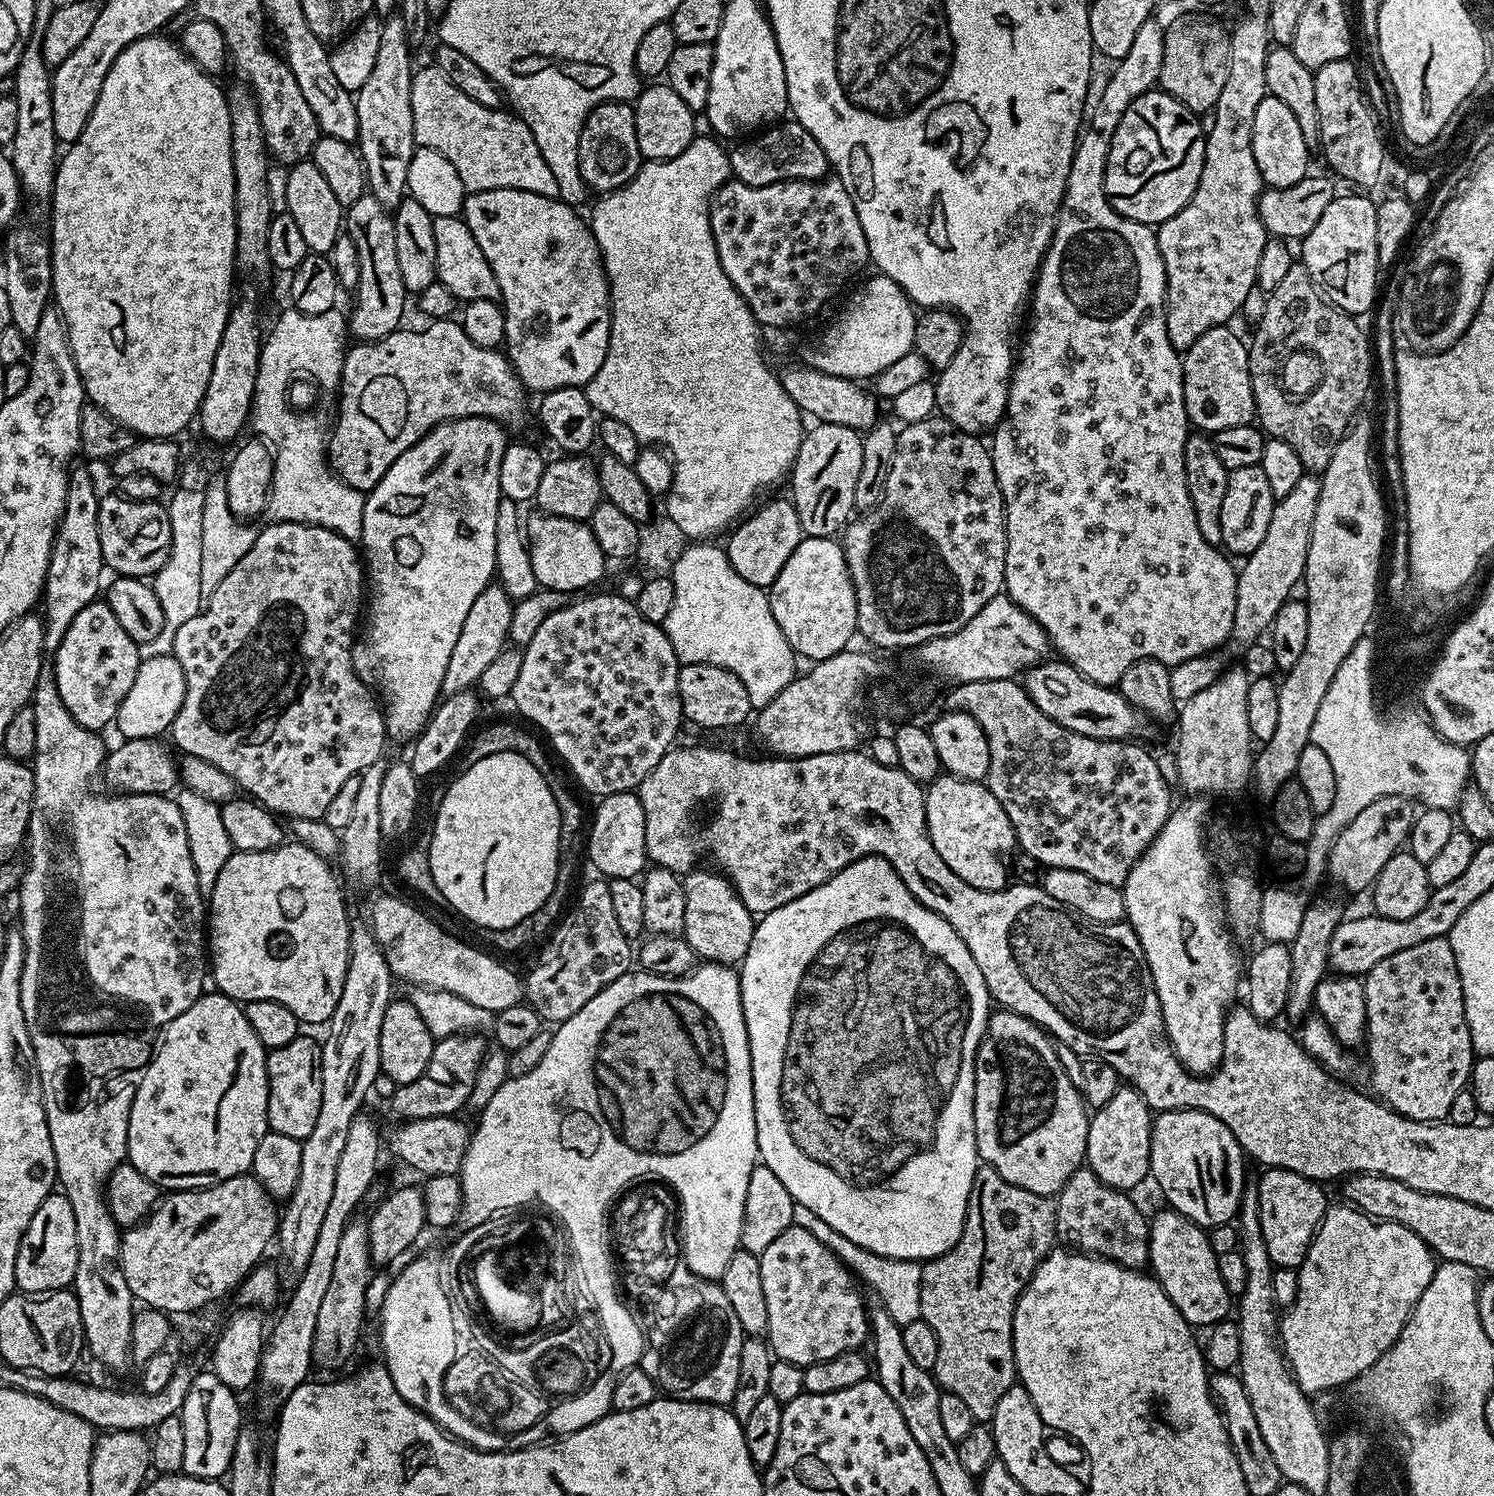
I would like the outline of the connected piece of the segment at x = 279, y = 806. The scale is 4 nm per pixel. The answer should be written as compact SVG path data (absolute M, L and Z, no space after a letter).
M268 522L265 525L264 529L261 527L257 531L254 546L246 550L238 566L234 566L234 570L230 570L230 574L218 582L218 590L214 590L211 600L203 605L202 611L190 618L190 622L182 622L175 636L171 637L171 655L175 656L186 674L186 696L170 729L171 743L184 756L202 758L218 766L218 770L225 772L235 782L237 789L244 791L245 788L248 791L245 793L251 799L263 804L277 817L292 816L293 821L323 820L326 806L330 806L330 801L334 794L338 794L346 778L360 776L375 760L385 755L384 713L377 697L370 691L369 685L360 681L352 665L352 650L358 636L356 623L362 620L360 603L366 600L366 572L357 545L342 538L334 530L298 522Z

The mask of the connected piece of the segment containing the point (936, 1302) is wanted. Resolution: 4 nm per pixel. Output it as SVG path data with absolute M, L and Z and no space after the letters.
M981 1163L974 1174L974 1182L970 1190L968 1209L966 1210L966 1218L964 1219L964 1229L958 1238L958 1242L950 1250L946 1250L946 1254L929 1260L923 1265L921 1270L920 1319L927 1322L930 1326L930 1330L934 1330L934 1334L938 1338L938 1362L934 1369L936 1383L940 1385L944 1392L953 1392L955 1396L962 1398L962 1402L966 1402L966 1406L970 1410L973 1421L991 1421L994 1410L998 1406L998 1398L1002 1398L1002 1394L1006 1394L1006 1390L1010 1390L1010 1386L1017 1383L1016 1359L1014 1358L1014 1346L1012 1345L1014 1310L1016 1309L1018 1298L1023 1294L1026 1285L1032 1280L1034 1270L1044 1260L1044 1257L1047 1256L1049 1252L1053 1251L1054 1241L1056 1239L1055 1199L1051 1196L1030 1194L1030 1190L1022 1190L1022 1186L1014 1186L1010 1182L1006 1182L1006 1178L1002 1178L998 1174L998 1170L994 1170L989 1164Z

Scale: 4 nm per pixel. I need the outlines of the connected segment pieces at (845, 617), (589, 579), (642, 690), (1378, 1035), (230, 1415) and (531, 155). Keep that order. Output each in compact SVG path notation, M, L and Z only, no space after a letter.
M804 536L767 593L774 622L786 634L786 642L790 642L797 657L805 656L808 662L825 660L845 651L852 635L857 635L856 595L839 539Z
M535 515L526 520L526 541L532 557L534 578L539 587L576 594L579 588L598 583L604 576L606 557L591 527L587 523L561 516Z
M600 592L597 596L588 596L585 600L573 599L565 608L559 608L554 614L538 626L534 638L530 638L528 644L523 645L522 670L518 674L518 682L514 682L511 703L516 703L516 708L528 720L533 720L542 731L548 735L552 743L551 751L557 757L568 763L567 771L576 775L576 780L595 798L603 798L619 792L630 792L639 789L641 782L662 762L662 758L668 753L668 749L677 743L676 735L680 732L680 724L684 720L684 711L680 705L678 694L678 674L682 667L680 659L674 654L674 646L670 646L670 638L664 633L663 627L654 621L648 621L639 613L635 600L627 600L622 595L612 592Z
M1439 936L1438 938L1430 938L1426 942L1418 942L1418 946L1410 946L1410 950L1398 950L1398 954L1390 954L1390 958L1382 958L1382 962L1378 962L1378 966L1371 968L1363 977L1363 982L1364 997L1366 998L1366 1022L1368 1023L1366 1049L1368 1048L1368 1064L1372 1067L1373 1089L1371 1088L1371 1091L1400 1116L1425 1122L1443 1121L1454 1102L1454 1094L1465 1091L1474 1059L1472 1035L1468 1029L1464 1013L1464 995L1462 994L1460 971L1456 965L1456 955L1450 942L1447 938Z
M211 1370L197 1371L192 1377L192 1385L184 1399L184 1407L178 1415L186 1436L186 1458L184 1459L183 1475L197 1476L199 1480L220 1480L232 1467L232 1455L236 1439L242 1427L240 1421L240 1404L236 1401L237 1393L225 1386Z
M435 66L421 72L419 69L413 75L410 106L414 118L413 141L419 147L438 150L442 158L447 158L450 166L458 170L458 178L462 178L469 193L517 188L557 199L558 182L550 166L546 166L546 158L542 158L534 134L530 134L519 116L507 116L504 110L478 106L474 98L466 98L466 94Z

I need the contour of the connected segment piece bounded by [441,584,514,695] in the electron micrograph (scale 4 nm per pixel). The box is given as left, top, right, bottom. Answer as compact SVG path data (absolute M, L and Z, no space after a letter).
M500 584L488 585L475 599L451 651L450 662L447 663L441 688L445 695L465 692L479 683L482 670L490 666L506 646L513 610L514 602Z

